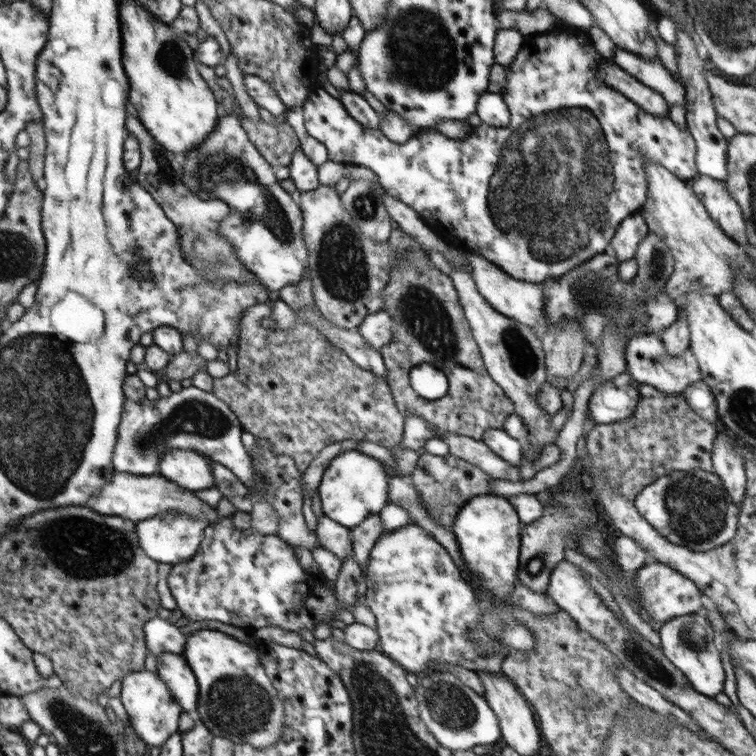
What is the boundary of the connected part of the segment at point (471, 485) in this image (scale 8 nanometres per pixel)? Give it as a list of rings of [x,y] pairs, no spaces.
[[[424,453],[419,456],[417,467],[411,474],[412,482],[421,496],[424,508],[433,519],[446,530],[451,530],[458,511],[473,497],[481,494],[494,495],[491,480],[495,480],[479,466],[470,464],[467,460],[456,458],[450,454],[434,456]]]

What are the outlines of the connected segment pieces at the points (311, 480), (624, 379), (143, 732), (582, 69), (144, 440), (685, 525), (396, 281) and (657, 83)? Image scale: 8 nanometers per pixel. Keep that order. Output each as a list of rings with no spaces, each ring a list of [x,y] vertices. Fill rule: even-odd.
[[[349,438],[348,440],[335,442],[334,444],[330,444],[330,446],[323,448],[317,457],[307,466],[307,469],[301,476],[301,488],[303,494],[313,495],[314,492],[316,492],[321,483],[324,471],[328,468],[330,461],[335,456],[346,451],[352,451],[354,447],[357,447],[364,441],[366,440],[352,440]]]
[[[628,372],[601,382],[588,401],[587,410],[593,424],[610,424],[630,418],[638,405],[640,385]]]
[[[147,669],[131,672],[130,676],[121,681],[121,685],[119,697],[129,716],[129,722],[146,746],[163,746],[178,733],[178,716],[182,714],[182,707],[175,701],[166,681],[158,672]]]
[[[570,26],[560,30],[558,34],[550,36],[536,36],[534,38],[534,54],[532,54],[532,38],[528,42],[522,43],[518,55],[512,61],[512,65],[507,66],[507,81],[502,92],[505,103],[511,112],[510,122],[499,130],[496,127],[481,123],[478,127],[472,127],[470,135],[464,139],[452,139],[446,137],[440,131],[434,132],[418,131],[404,143],[398,144],[386,138],[386,135],[378,128],[366,128],[357,123],[352,118],[341,101],[328,94],[322,86],[315,85],[308,91],[307,99],[303,102],[302,114],[306,130],[312,138],[319,140],[327,148],[328,160],[345,165],[358,165],[374,171],[379,184],[385,188],[389,198],[397,198],[400,202],[407,204],[426,220],[427,225],[451,247],[461,248],[464,251],[476,252],[480,256],[490,260],[503,272],[510,275],[515,280],[528,281],[542,284],[547,279],[558,279],[564,274],[568,274],[572,268],[580,266],[582,262],[592,260],[596,254],[605,253],[605,248],[610,244],[620,222],[628,215],[638,212],[646,202],[648,192],[648,179],[645,173],[645,162],[653,160],[656,164],[663,166],[679,179],[691,181],[698,176],[699,172],[695,163],[695,140],[691,132],[687,129],[680,129],[668,117],[654,116],[648,114],[643,108],[632,102],[621,92],[608,86],[600,77],[597,77],[595,68],[599,66],[600,54],[586,38],[586,34],[572,34]]]
[[[191,385],[182,388],[180,392],[170,392],[170,396],[160,397],[156,402],[134,403],[128,400],[128,408],[124,408],[124,424],[120,424],[120,444],[116,447],[116,472],[129,472],[133,475],[150,476],[158,474],[159,462],[162,456],[174,449],[193,450],[202,456],[211,458],[229,468],[248,488],[254,492],[263,491],[262,475],[255,472],[252,466],[252,457],[241,441],[243,429],[236,413],[214,394],[204,392]]]
[[[701,468],[673,470],[644,487],[634,500],[638,512],[665,540],[694,552],[706,552],[734,539],[740,509],[723,487],[720,477]]]
[[[400,262],[386,284],[382,294],[384,298],[383,310],[387,311],[395,322],[392,326],[392,340],[381,348],[383,361],[388,374],[385,377],[390,386],[390,392],[396,402],[396,408],[404,415],[418,415],[424,417],[437,428],[439,435],[445,432],[460,436],[467,436],[474,440],[483,440],[483,434],[488,429],[503,429],[505,420],[515,412],[514,404],[504,394],[502,388],[492,380],[483,358],[481,357],[477,342],[474,340],[470,326],[465,318],[459,297],[453,281],[448,275],[443,274],[435,266],[428,266],[426,272],[418,272]],[[418,364],[431,364],[441,370],[448,379],[448,393],[437,400],[427,400],[420,397],[410,384],[410,370]]]
[[[616,47],[611,62],[623,68],[628,74],[642,81],[646,86],[665,96],[669,106],[686,106],[685,86],[662,65],[659,58],[650,60],[638,54]]]

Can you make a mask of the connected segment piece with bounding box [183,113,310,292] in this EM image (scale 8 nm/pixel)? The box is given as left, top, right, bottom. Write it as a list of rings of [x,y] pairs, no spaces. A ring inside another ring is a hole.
[[[236,114],[222,116],[215,130],[199,147],[185,152],[183,183],[202,200],[212,200],[212,188],[233,209],[219,224],[219,233],[236,250],[240,263],[254,273],[258,282],[270,291],[298,284],[306,268],[310,253],[302,236],[301,208],[280,186],[275,168],[260,154],[249,139]]]

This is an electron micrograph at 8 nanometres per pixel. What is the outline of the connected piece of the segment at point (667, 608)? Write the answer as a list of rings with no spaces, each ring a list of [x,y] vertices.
[[[656,562],[640,567],[634,574],[633,585],[640,599],[637,606],[644,608],[656,622],[664,623],[675,616],[695,613],[702,608],[700,597],[703,593],[700,592],[697,584],[667,564]]]

